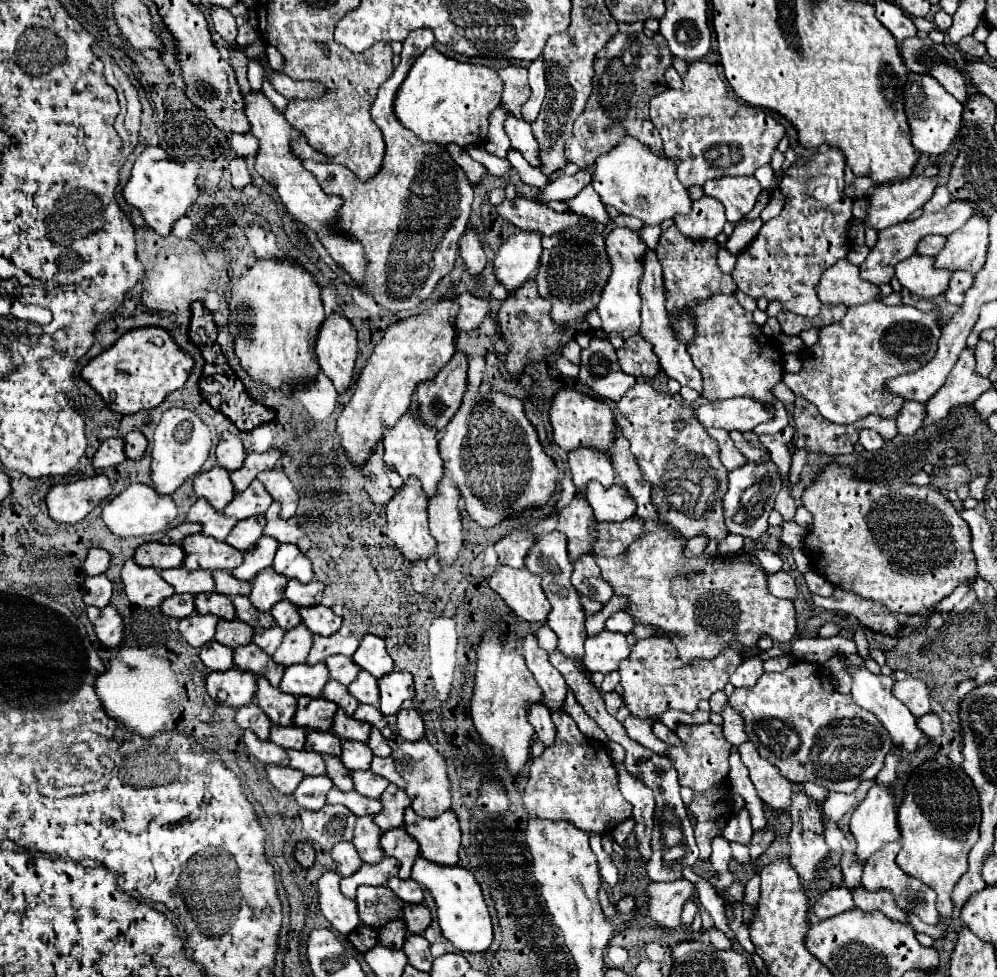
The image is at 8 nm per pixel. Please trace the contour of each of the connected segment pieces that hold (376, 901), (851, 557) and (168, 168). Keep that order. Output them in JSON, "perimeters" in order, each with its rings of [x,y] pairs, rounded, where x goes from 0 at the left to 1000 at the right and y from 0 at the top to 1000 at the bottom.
{"perimeters":[[[[366,906],[360,908],[356,922],[358,922],[362,943],[370,949],[376,949],[376,951],[382,951],[386,945],[390,945],[394,941],[400,941],[402,930],[406,926],[386,906],[382,906],[382,908],[366,908]]],[[[827,474],[827,476],[819,476],[817,486],[813,496],[805,503],[805,519],[815,527],[815,537],[809,544],[807,552],[805,552],[805,564],[813,574],[813,580],[823,586],[823,591],[827,591],[836,601],[858,607],[866,613],[874,613],[874,615],[882,615],[888,621],[892,621],[896,627],[902,629],[920,629],[926,623],[932,623],[936,619],[940,619],[946,611],[952,611],[956,607],[956,603],[966,597],[966,595],[974,595],[980,593],[980,584],[978,584],[978,568],[974,564],[974,556],[972,556],[972,539],[970,535],[962,529],[960,521],[954,517],[954,513],[936,496],[930,498],[922,498],[922,496],[914,496],[914,494],[904,494],[902,498],[884,498],[876,492],[866,492],[860,482],[854,476],[842,476],[842,474]]],[[[147,150],[135,165],[131,173],[131,183],[123,191],[123,200],[127,208],[141,214],[145,226],[159,238],[170,241],[174,234],[174,228],[188,218],[188,214],[196,208],[200,202],[200,181],[202,167],[198,163],[190,163],[186,167],[180,167],[168,159],[161,150]]]]}

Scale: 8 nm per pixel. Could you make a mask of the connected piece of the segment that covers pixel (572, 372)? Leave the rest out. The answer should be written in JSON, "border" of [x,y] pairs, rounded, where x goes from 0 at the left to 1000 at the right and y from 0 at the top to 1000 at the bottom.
{"border":[[[562,364],[558,369],[559,377],[565,384],[578,387],[582,376],[580,374],[577,374],[573,371],[571,371],[567,365]]]}

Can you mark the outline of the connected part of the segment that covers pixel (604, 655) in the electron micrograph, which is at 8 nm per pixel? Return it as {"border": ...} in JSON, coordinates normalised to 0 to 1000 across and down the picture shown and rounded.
{"border":[[[603,646],[587,656],[587,683],[591,687],[603,687],[605,691],[621,685],[623,675],[631,670],[631,658],[625,648]]]}

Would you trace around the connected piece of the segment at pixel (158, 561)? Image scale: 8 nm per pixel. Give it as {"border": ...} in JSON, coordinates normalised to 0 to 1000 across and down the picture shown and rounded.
{"border":[[[151,554],[145,558],[139,558],[135,564],[135,576],[149,578],[155,582],[170,582],[170,580],[182,580],[186,574],[186,564],[182,558],[165,558],[159,554]]]}

